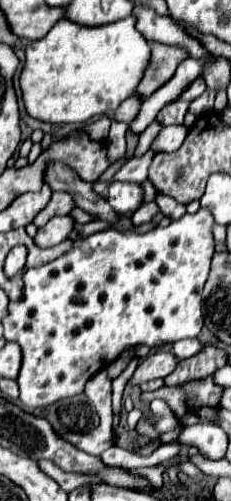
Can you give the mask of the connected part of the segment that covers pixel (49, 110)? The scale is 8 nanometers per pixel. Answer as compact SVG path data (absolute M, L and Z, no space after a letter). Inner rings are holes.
M60 19L44 39L26 47L20 89L26 113L44 123L86 123L112 113L140 83L150 47L136 31L134 19L100 27L82 27Z

